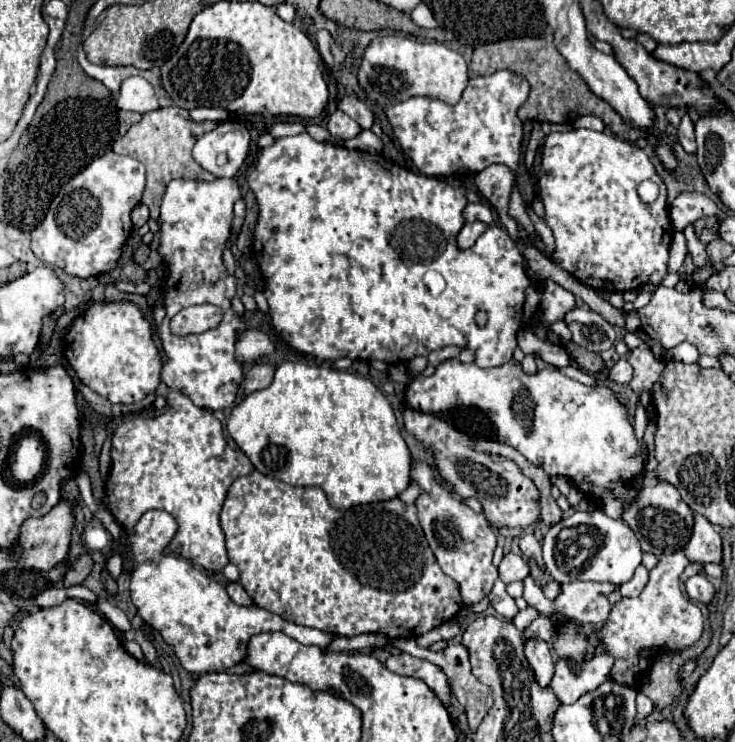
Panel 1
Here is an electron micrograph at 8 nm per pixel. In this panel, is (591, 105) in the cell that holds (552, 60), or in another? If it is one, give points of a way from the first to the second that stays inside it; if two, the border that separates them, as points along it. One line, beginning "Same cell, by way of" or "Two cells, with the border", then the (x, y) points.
Same cell, by way of (572, 84)

